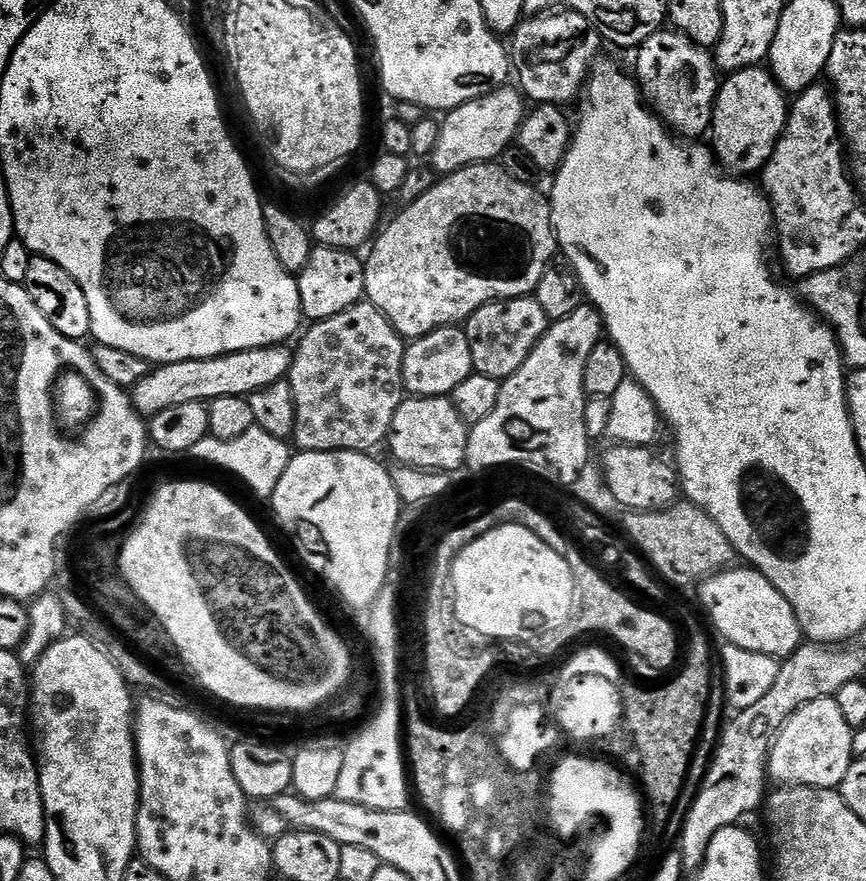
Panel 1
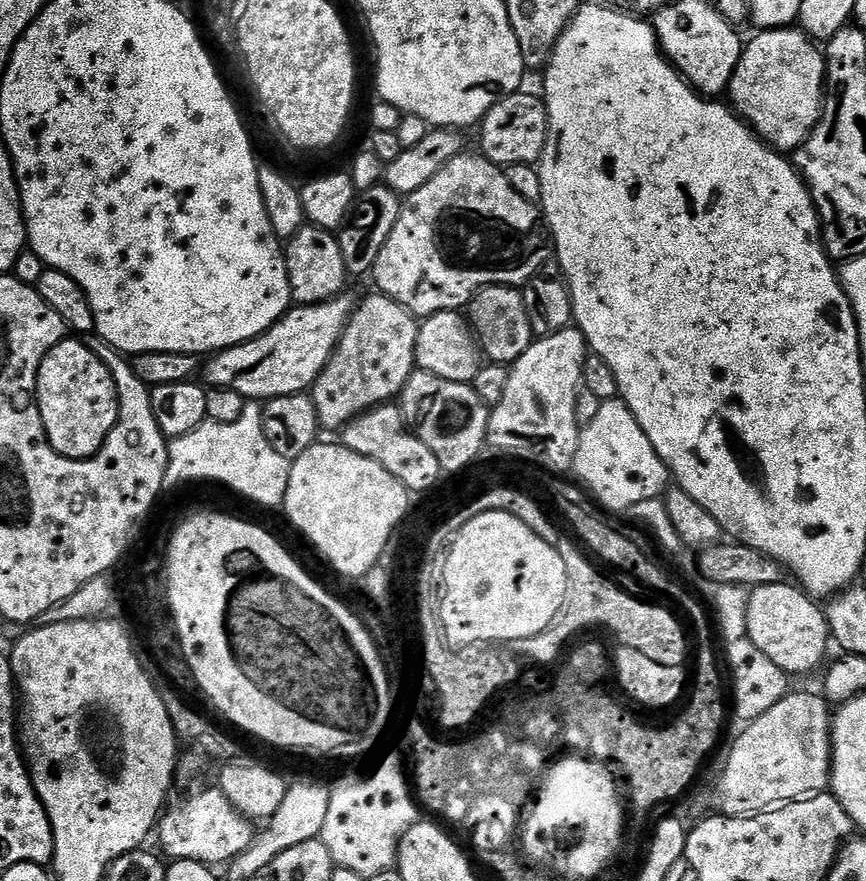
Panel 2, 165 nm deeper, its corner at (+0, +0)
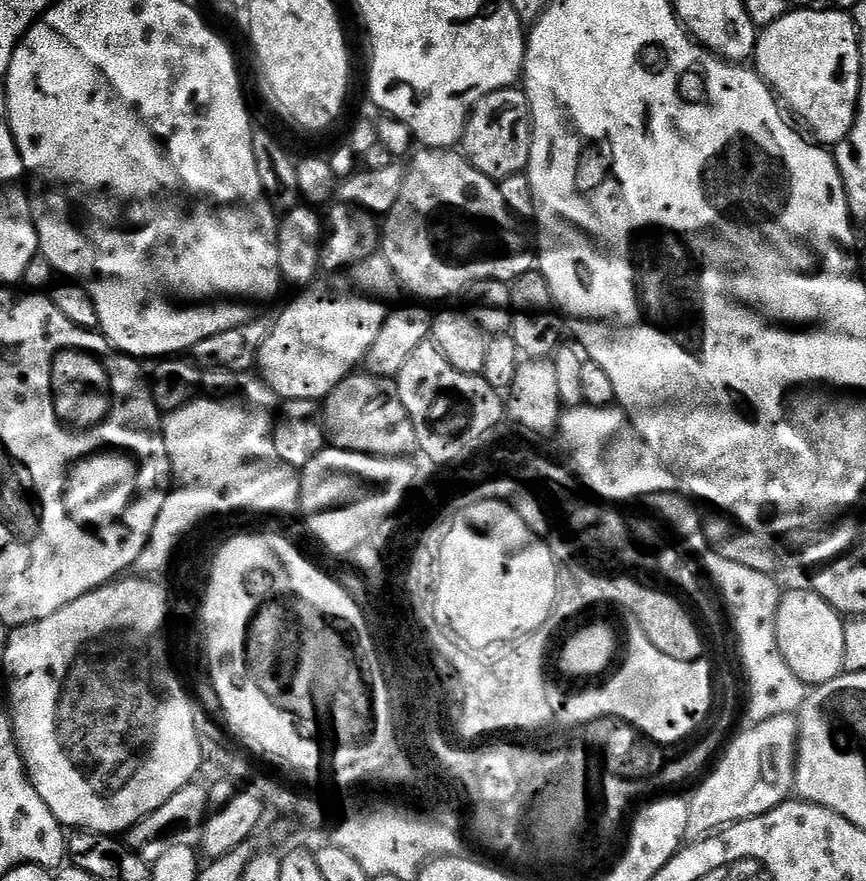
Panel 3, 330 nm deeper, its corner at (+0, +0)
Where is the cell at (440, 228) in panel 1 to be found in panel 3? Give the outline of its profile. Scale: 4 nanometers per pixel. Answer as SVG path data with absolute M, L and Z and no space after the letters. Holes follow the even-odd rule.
M425 147L419 151L407 161L404 189L398 202L387 212L388 221L382 224L382 255L390 262L399 287L413 292L416 295L413 297L424 302L448 300L467 284L475 286L482 280L511 282L533 271L538 264L533 241L532 244L528 241L527 234L520 229L521 221L506 206L499 183L482 174L459 151Z

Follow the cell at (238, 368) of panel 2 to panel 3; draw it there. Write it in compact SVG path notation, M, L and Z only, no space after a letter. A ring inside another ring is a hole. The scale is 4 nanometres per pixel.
M382 254L366 258L361 264L317 279L297 300L289 302L280 317L271 323L268 338L256 359L259 379L281 401L315 400L324 402L339 384L363 365L378 330L386 322L392 295L398 292L398 281L390 262Z

